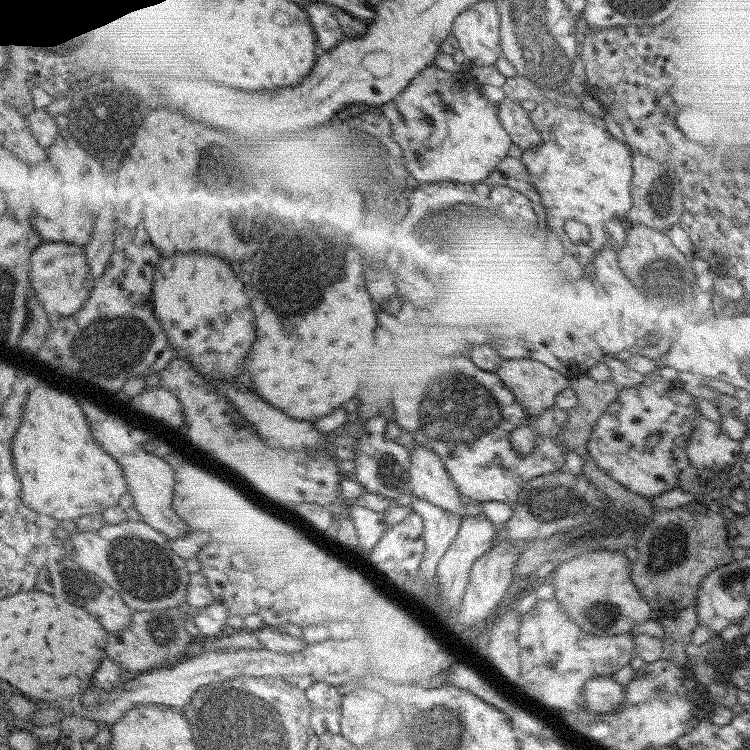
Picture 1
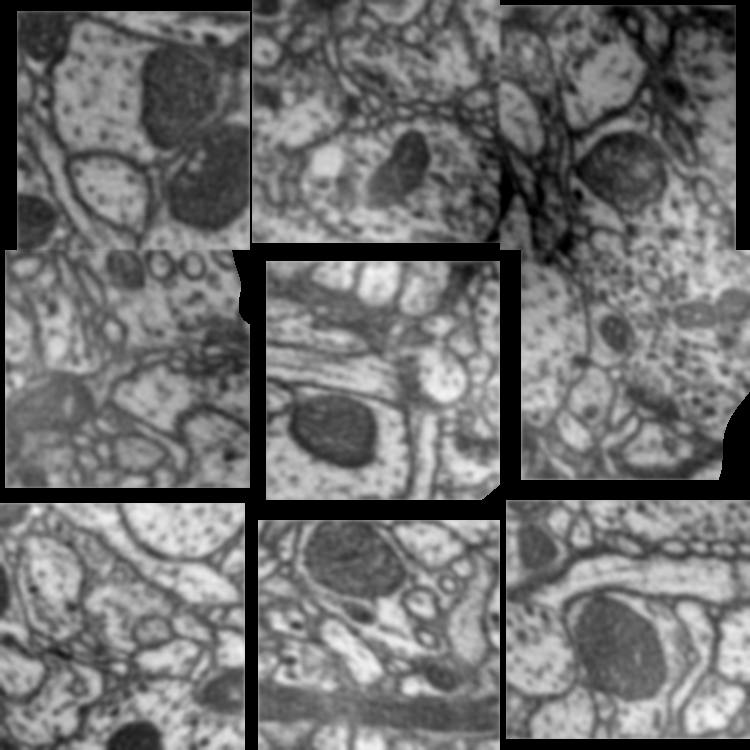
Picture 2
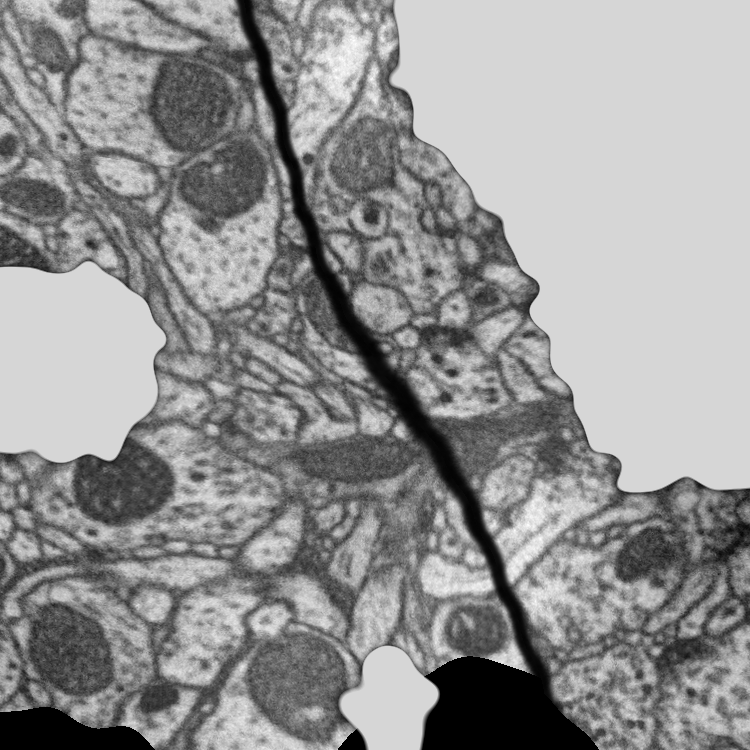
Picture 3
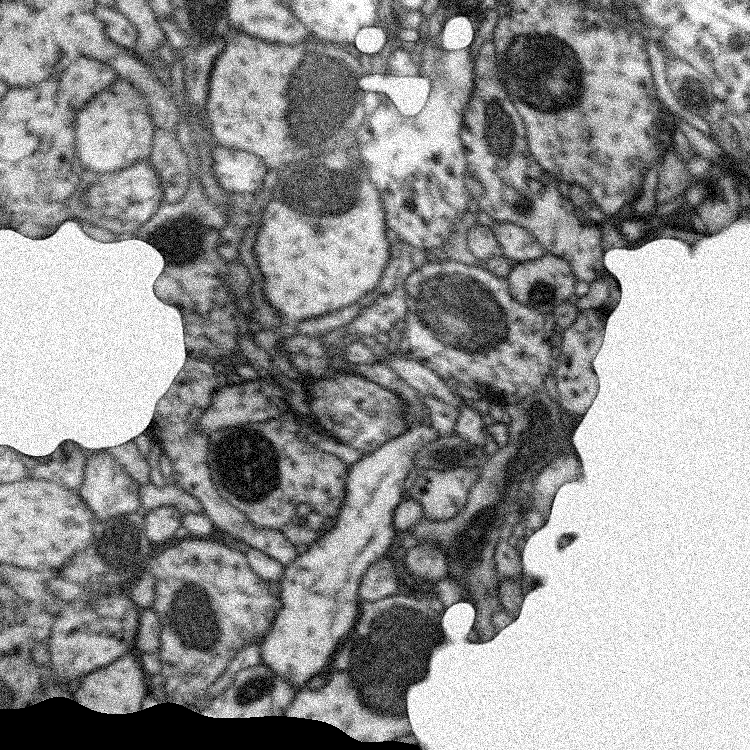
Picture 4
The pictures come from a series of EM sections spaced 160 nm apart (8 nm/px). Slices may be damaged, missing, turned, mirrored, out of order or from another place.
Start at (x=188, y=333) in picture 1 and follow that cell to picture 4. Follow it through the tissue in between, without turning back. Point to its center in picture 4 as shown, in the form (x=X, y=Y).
(x=241, y=173)

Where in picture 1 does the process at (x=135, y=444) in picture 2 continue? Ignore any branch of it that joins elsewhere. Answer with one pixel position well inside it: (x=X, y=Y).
(x=748, y=530)

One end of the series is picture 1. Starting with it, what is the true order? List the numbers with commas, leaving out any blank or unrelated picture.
1, 2, 3, 4

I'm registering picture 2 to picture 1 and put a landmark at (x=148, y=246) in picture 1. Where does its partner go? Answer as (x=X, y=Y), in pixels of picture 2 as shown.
(x=56, y=133)

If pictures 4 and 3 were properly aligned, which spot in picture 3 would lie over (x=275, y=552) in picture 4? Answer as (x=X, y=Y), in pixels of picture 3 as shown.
(x=156, y=575)

